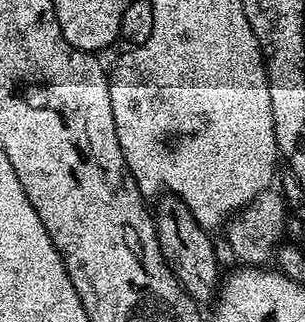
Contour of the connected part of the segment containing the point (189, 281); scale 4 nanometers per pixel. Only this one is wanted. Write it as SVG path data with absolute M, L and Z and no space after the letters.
M167 193L159 196L160 208L155 208L154 218L156 221L156 240L162 249L162 257L168 262L168 267L174 273L174 277L182 285L182 289L198 305L211 304L218 294L218 288L222 282L222 271L216 268L216 247L212 244L209 232L190 213L190 209L177 195Z

